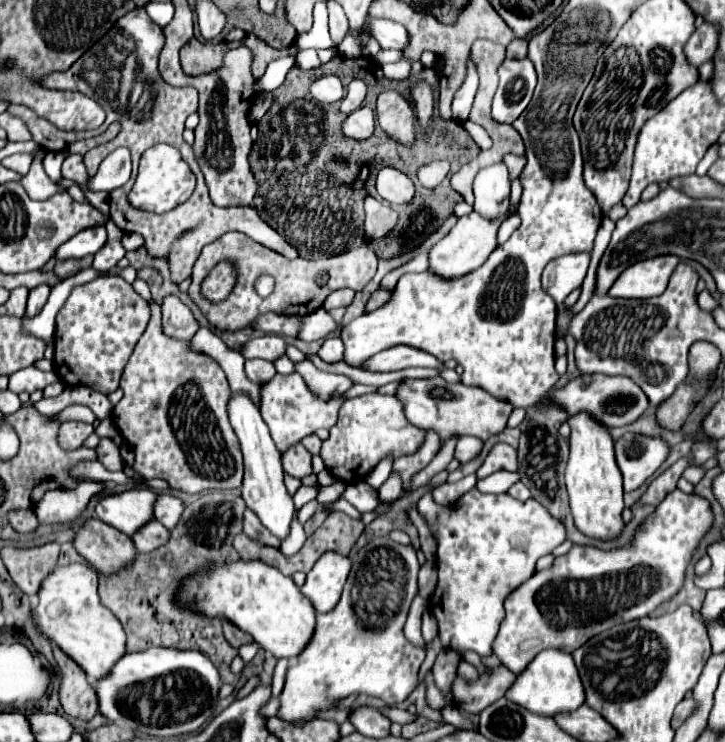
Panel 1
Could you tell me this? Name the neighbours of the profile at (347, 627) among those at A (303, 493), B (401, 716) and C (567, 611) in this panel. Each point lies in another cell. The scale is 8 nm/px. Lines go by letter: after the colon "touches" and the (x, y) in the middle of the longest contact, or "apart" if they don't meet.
A: apart
B: touches (390, 706)
C: apart

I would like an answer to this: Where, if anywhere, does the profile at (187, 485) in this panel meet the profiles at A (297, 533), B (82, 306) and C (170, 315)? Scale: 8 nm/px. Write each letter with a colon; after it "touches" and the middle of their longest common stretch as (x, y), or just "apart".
A: apart
B: touches (135, 346)
C: touches (166, 335)

